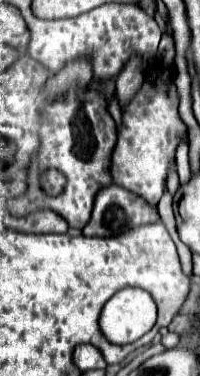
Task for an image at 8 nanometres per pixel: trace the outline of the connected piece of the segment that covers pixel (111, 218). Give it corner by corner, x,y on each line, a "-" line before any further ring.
112,184
98,192
90,222
84,226
84,236
116,236
136,226
160,222
158,208
144,202
140,196

